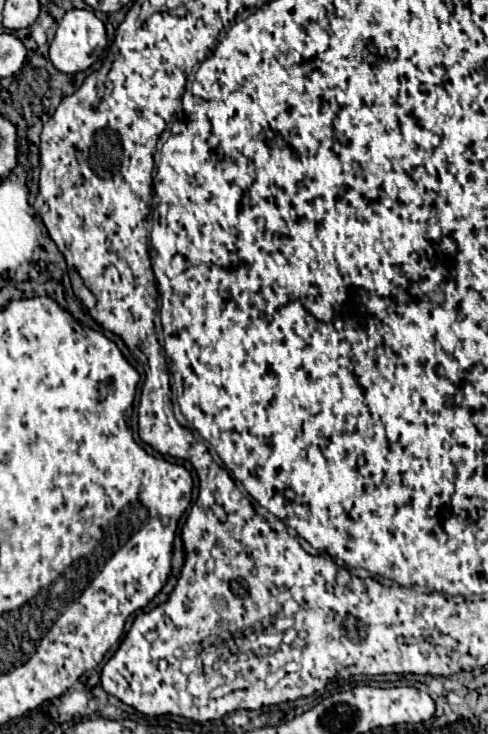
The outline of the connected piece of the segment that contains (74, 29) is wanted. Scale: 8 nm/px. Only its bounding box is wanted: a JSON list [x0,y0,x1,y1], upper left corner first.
[50,9,106,73]

